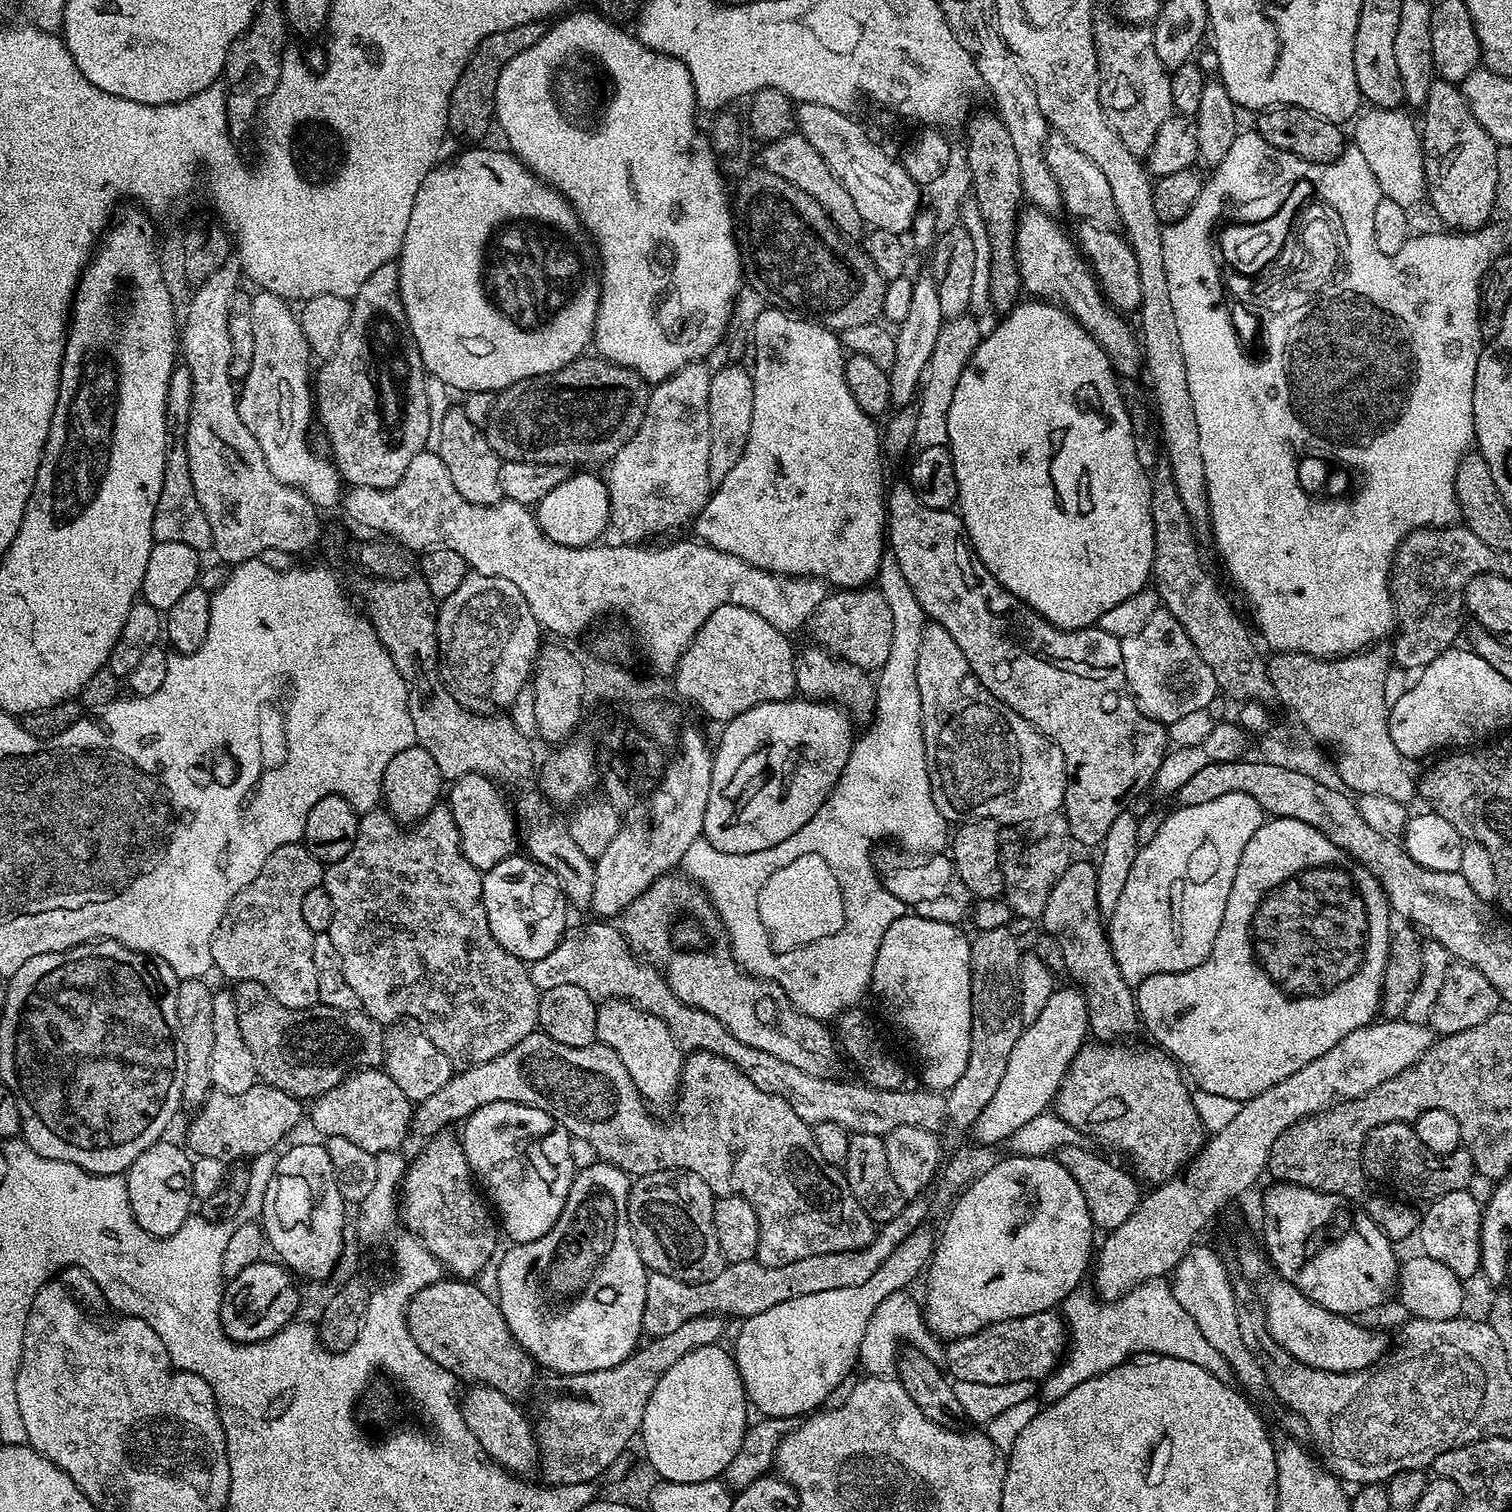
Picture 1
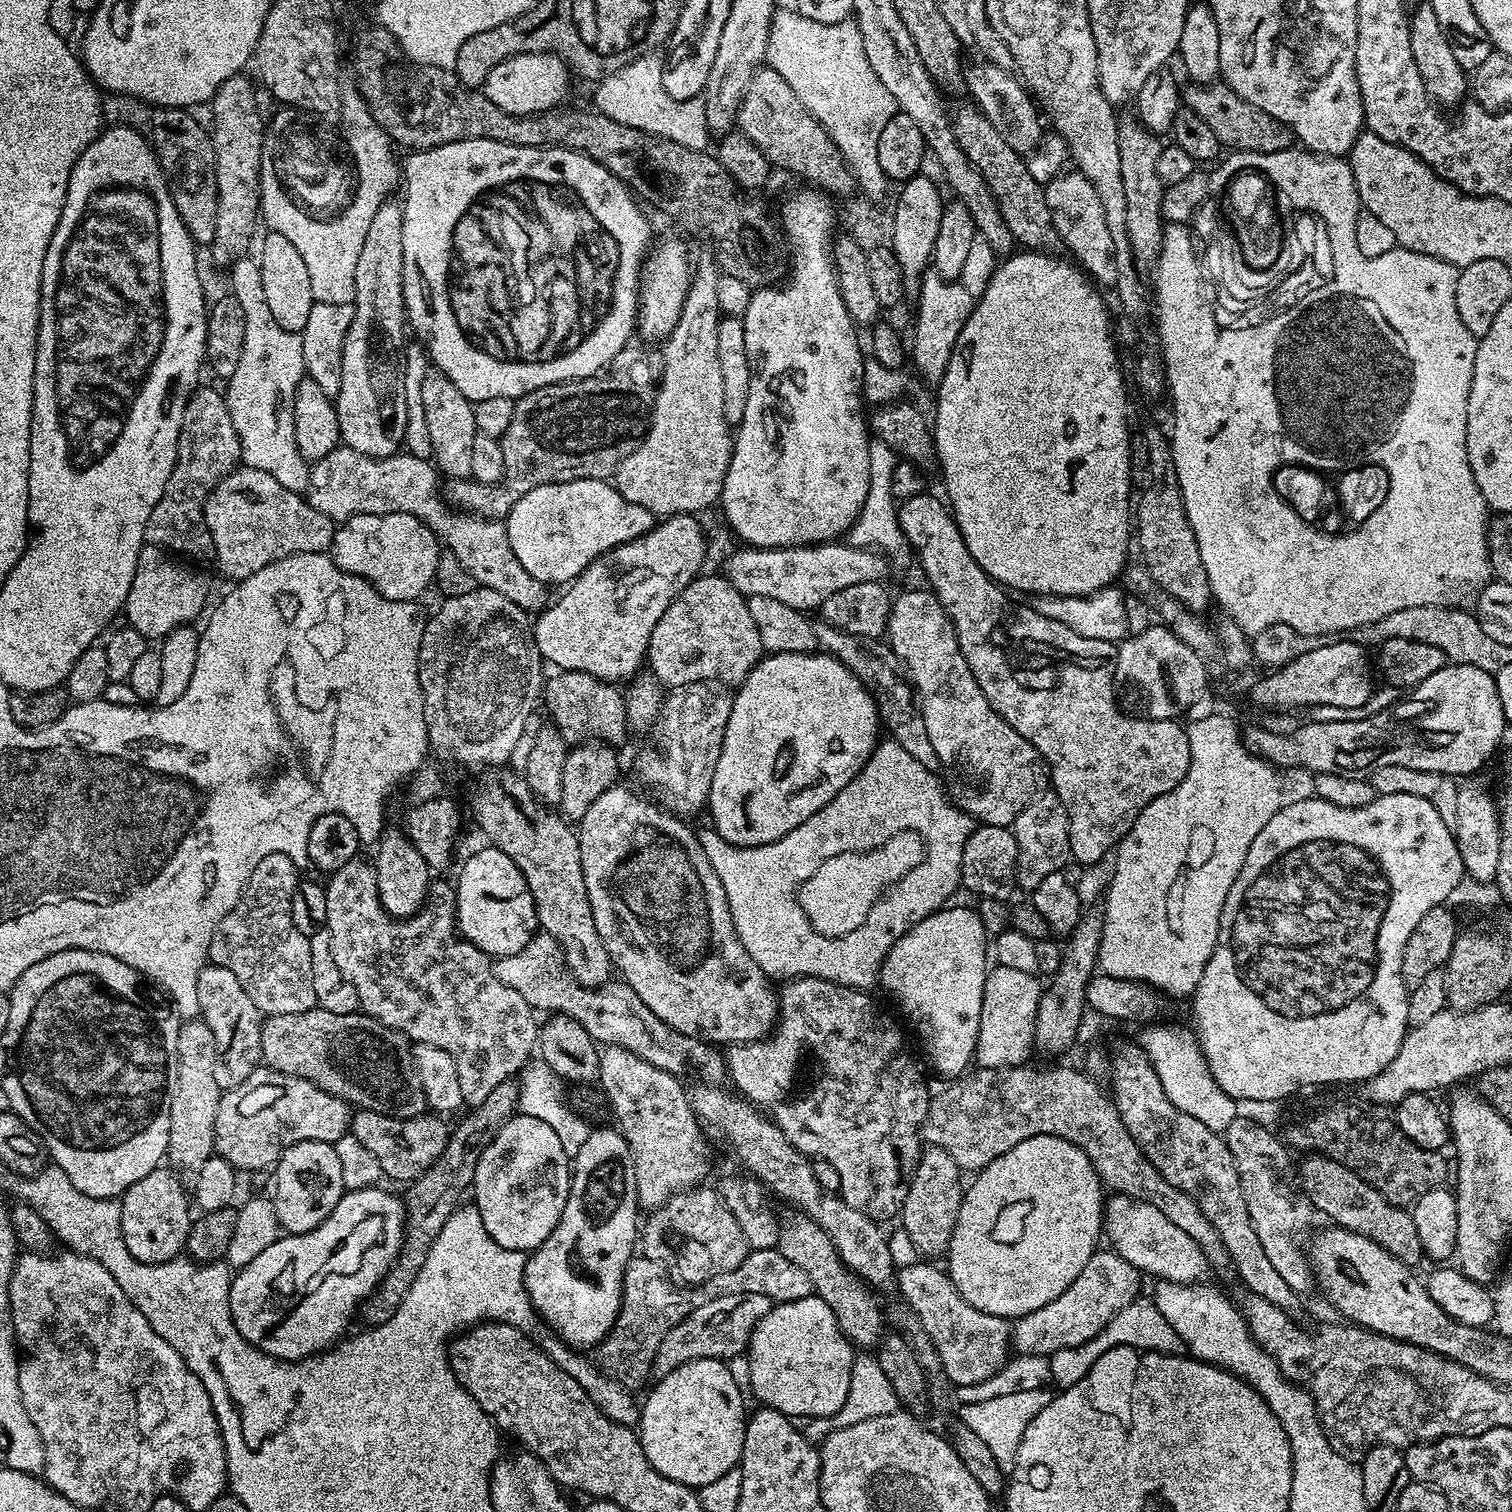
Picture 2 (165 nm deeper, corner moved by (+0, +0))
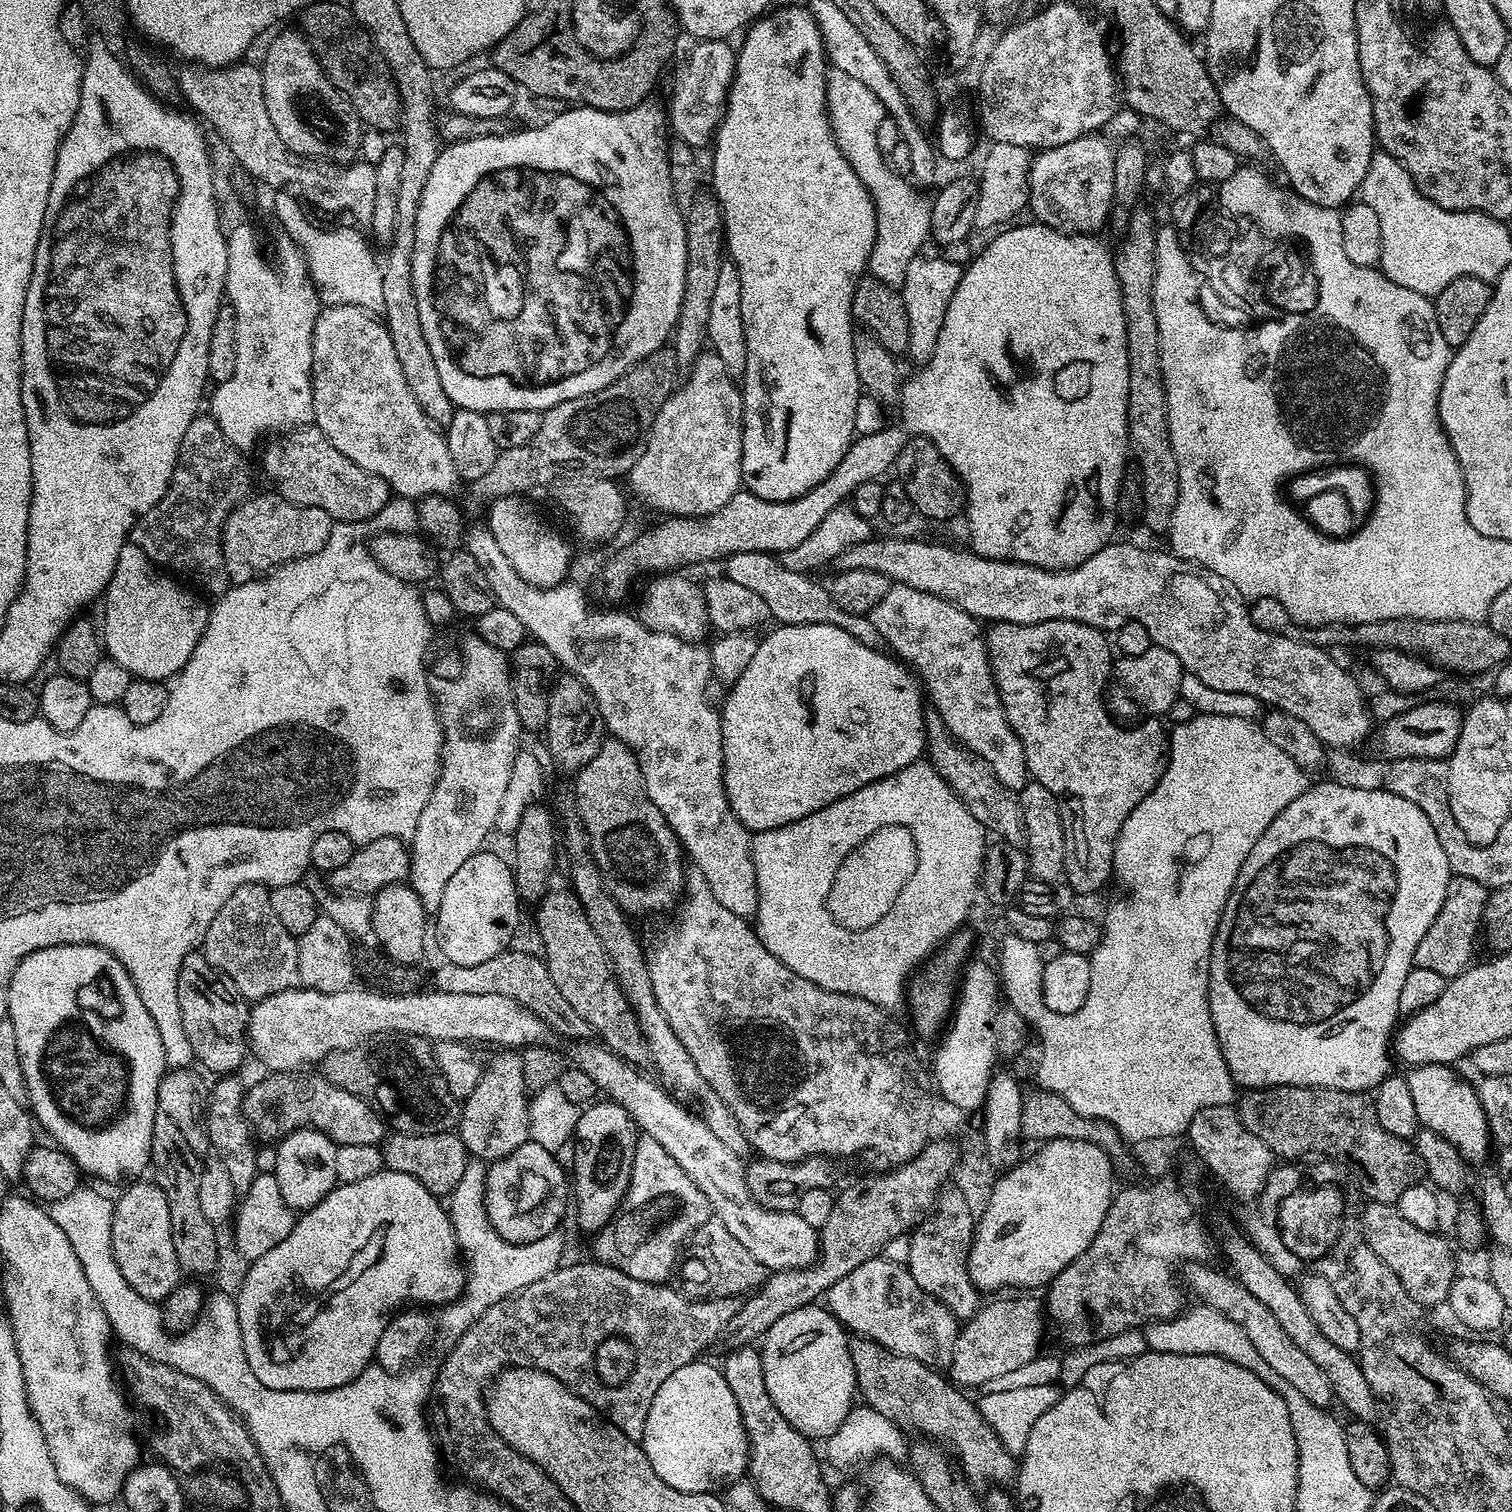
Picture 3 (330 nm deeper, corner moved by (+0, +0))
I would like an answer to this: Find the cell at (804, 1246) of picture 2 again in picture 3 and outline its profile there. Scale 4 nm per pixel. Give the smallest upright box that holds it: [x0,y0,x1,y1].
[848,1339,1017,1486]

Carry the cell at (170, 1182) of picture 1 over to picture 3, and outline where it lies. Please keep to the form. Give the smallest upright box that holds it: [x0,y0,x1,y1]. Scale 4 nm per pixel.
[112,1182,182,1302]

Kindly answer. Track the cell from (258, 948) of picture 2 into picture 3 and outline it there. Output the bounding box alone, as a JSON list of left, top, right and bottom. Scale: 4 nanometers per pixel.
[202,884,300,1002]

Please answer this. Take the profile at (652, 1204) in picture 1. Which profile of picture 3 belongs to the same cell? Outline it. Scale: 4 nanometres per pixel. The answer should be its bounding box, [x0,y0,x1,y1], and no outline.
[680,1220,766,1298]

